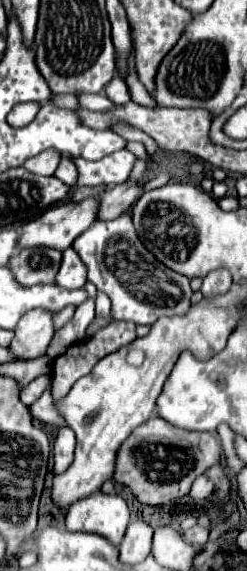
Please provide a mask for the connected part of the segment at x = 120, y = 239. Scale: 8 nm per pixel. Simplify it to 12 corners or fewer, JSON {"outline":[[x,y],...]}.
{"outline":[[129,214],[73,242],[115,320],[185,314],[189,278],[139,244]]}

